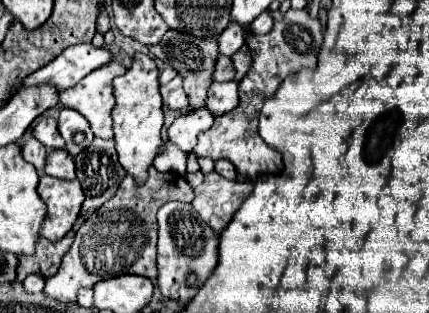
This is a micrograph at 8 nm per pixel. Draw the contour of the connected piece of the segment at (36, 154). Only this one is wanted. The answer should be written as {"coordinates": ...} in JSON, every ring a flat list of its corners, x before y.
{"coordinates":[[31,138,31,140,23,146,23,158,25,158,27,162,31,162,31,164,37,168,39,174,43,174,45,160,47,160,47,152,49,152,49,150,47,150,39,140,35,140,35,138]]}

